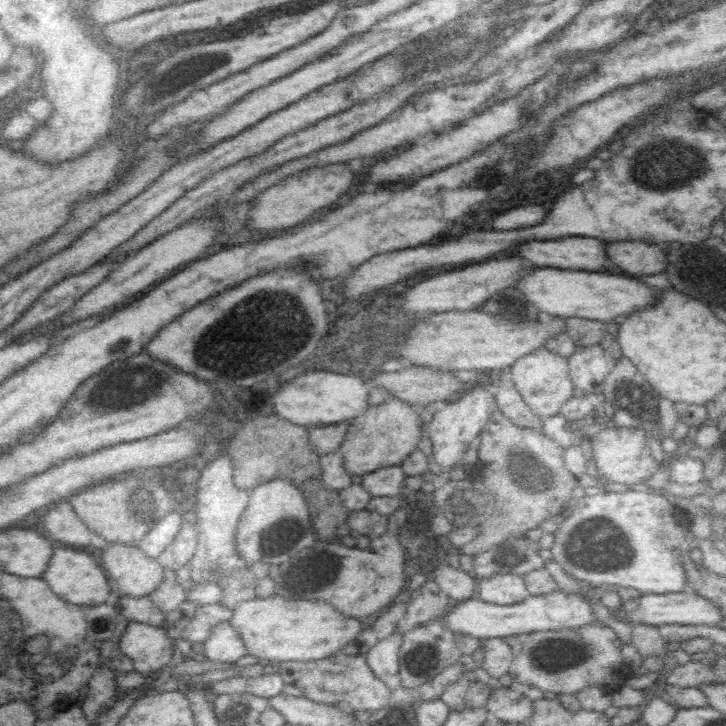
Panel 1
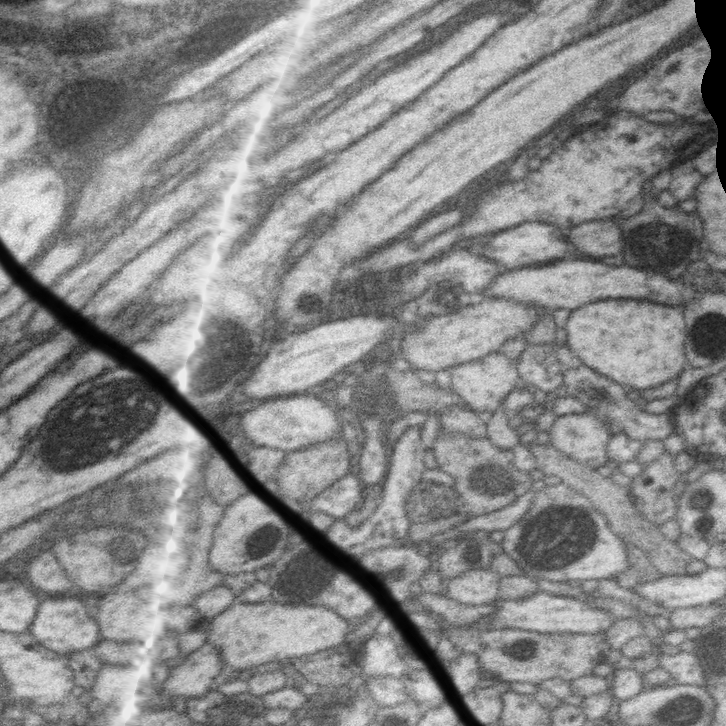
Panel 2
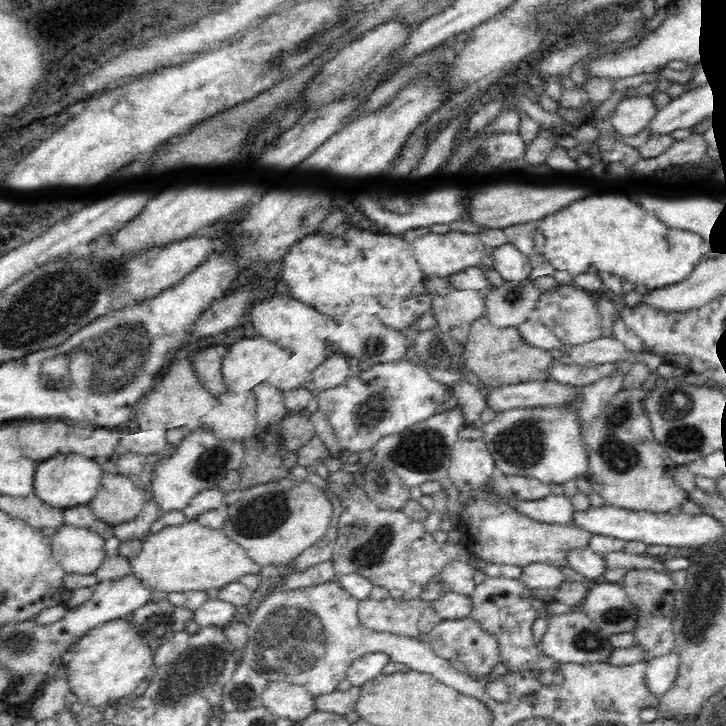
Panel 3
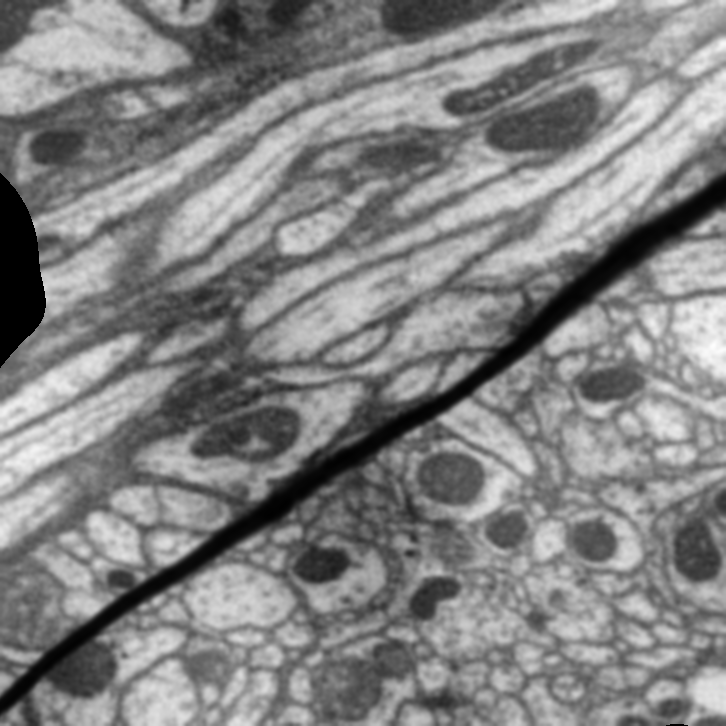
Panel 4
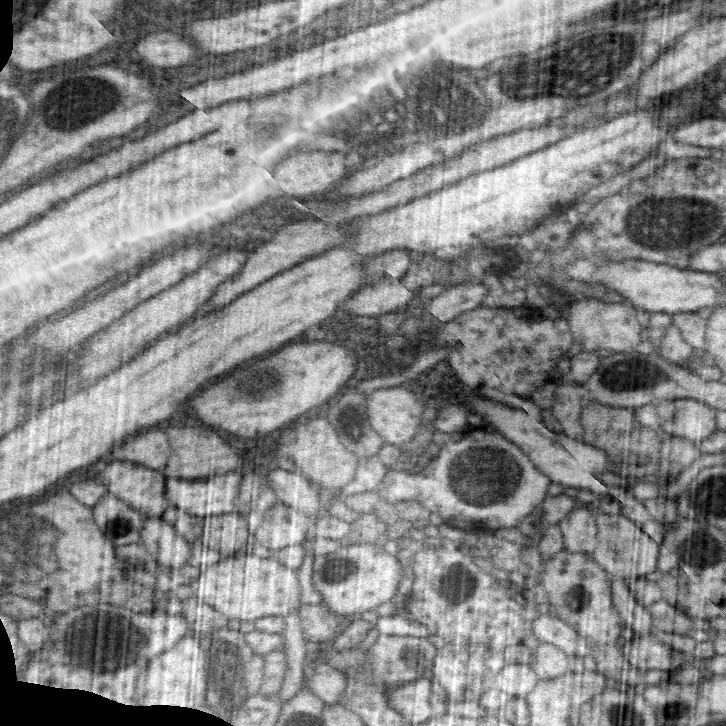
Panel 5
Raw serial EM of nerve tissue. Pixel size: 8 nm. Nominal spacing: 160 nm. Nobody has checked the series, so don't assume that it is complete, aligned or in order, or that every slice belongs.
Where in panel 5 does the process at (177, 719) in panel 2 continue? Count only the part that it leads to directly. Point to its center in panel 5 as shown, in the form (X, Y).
(168, 686)

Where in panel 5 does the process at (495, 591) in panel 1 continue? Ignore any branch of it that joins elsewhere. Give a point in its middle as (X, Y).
(580, 530)

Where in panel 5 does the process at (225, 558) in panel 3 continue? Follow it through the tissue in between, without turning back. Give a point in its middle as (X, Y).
(242, 588)

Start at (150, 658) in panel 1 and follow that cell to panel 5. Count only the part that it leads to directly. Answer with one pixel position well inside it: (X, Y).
(167, 546)

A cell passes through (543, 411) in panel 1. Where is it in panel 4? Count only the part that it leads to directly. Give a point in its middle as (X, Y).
(574, 324)

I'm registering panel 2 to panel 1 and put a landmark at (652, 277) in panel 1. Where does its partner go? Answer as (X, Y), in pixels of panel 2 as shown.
(591, 261)

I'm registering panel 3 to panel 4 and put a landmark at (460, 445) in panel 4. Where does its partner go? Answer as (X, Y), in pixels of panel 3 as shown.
(374, 369)

